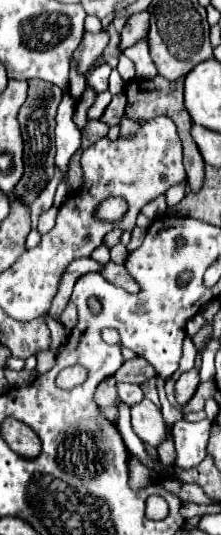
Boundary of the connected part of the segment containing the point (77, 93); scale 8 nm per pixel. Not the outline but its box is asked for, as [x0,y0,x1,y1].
[69,59,86,99]

